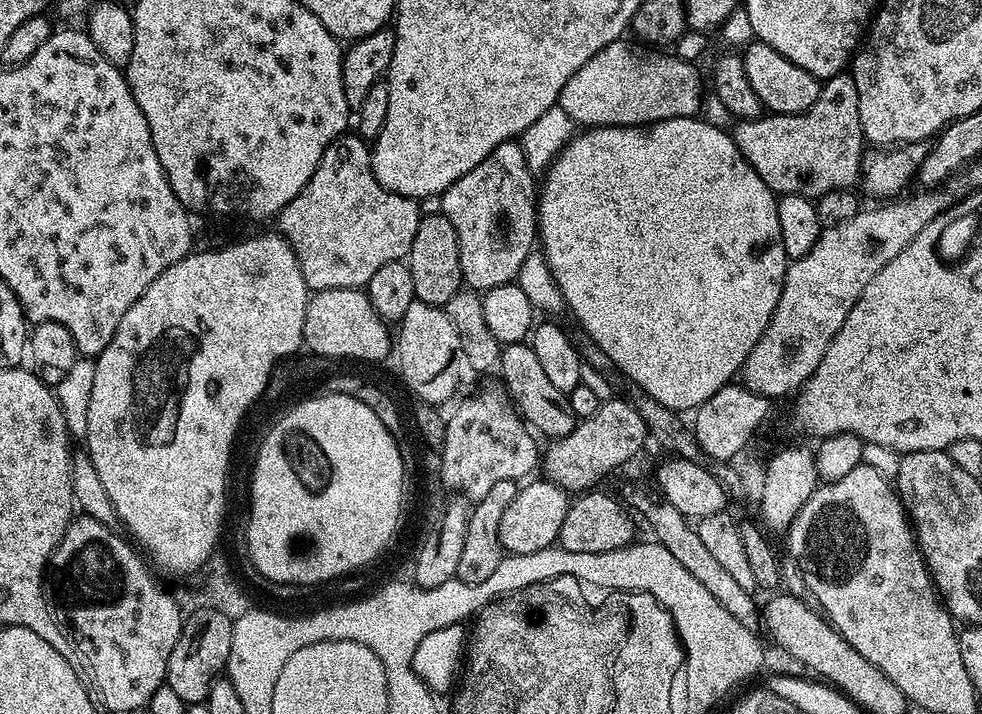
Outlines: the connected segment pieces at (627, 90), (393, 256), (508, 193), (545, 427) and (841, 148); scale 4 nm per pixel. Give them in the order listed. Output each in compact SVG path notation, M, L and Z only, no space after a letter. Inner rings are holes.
M621 38L598 50L566 82L560 91L558 107L577 121L588 119L589 125L602 128L696 116L706 96L706 80L700 77L699 67L675 54L667 56L664 53L667 51L629 40Z
M348 134L342 142L332 144L324 151L318 170L314 170L310 182L306 182L295 200L279 212L274 223L280 227L277 228L279 235L294 250L304 282L313 293L335 288L363 289L370 278L374 278L374 273L382 270L382 266L407 257L422 215L420 208L417 201L382 187L378 178L374 178L372 154L364 137Z
M519 141L500 143L469 174L441 193L441 213L450 219L459 244L464 284L485 292L511 283L536 244L536 176L526 164Z
M531 343L506 344L500 349L498 373L502 379L502 387L515 407L515 411L523 417L529 429L535 430L547 438L569 436L577 426L577 419L562 403L562 393L549 381L542 371L538 358L534 354Z
M847 71L823 81L818 102L814 102L808 111L789 116L762 114L757 120L736 120L730 135L736 141L742 158L746 158L762 182L780 196L815 198L827 192L851 189L852 183L861 179L860 162L864 158L866 141L858 114L858 86L854 86L854 78Z

